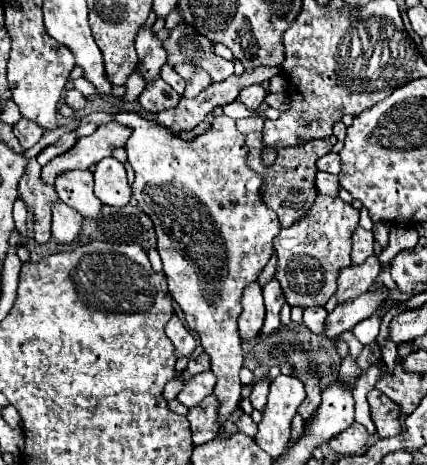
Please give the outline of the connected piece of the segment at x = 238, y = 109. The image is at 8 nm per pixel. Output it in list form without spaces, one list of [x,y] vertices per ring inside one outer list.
[[[228,103],[228,105],[224,107],[224,113],[226,113],[228,117],[234,117],[234,119],[242,119],[242,117],[254,115],[254,111],[246,109],[242,103]]]

